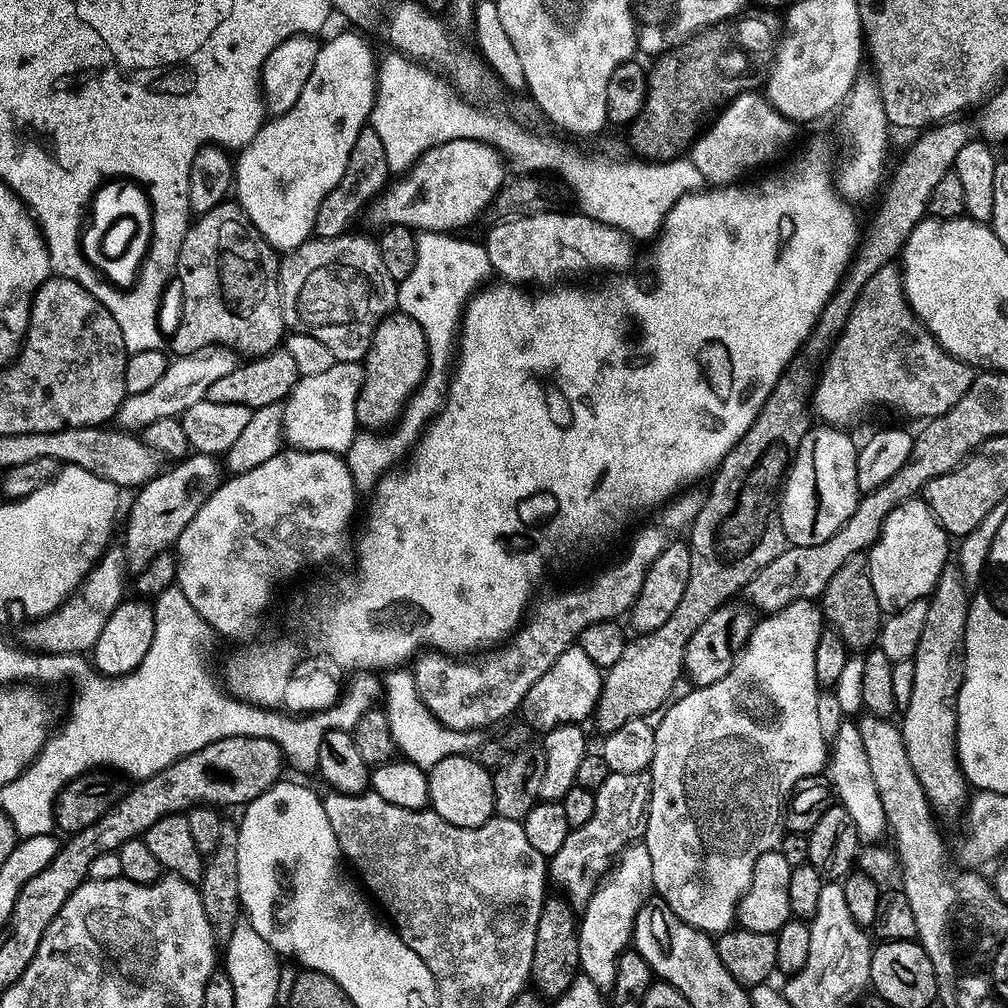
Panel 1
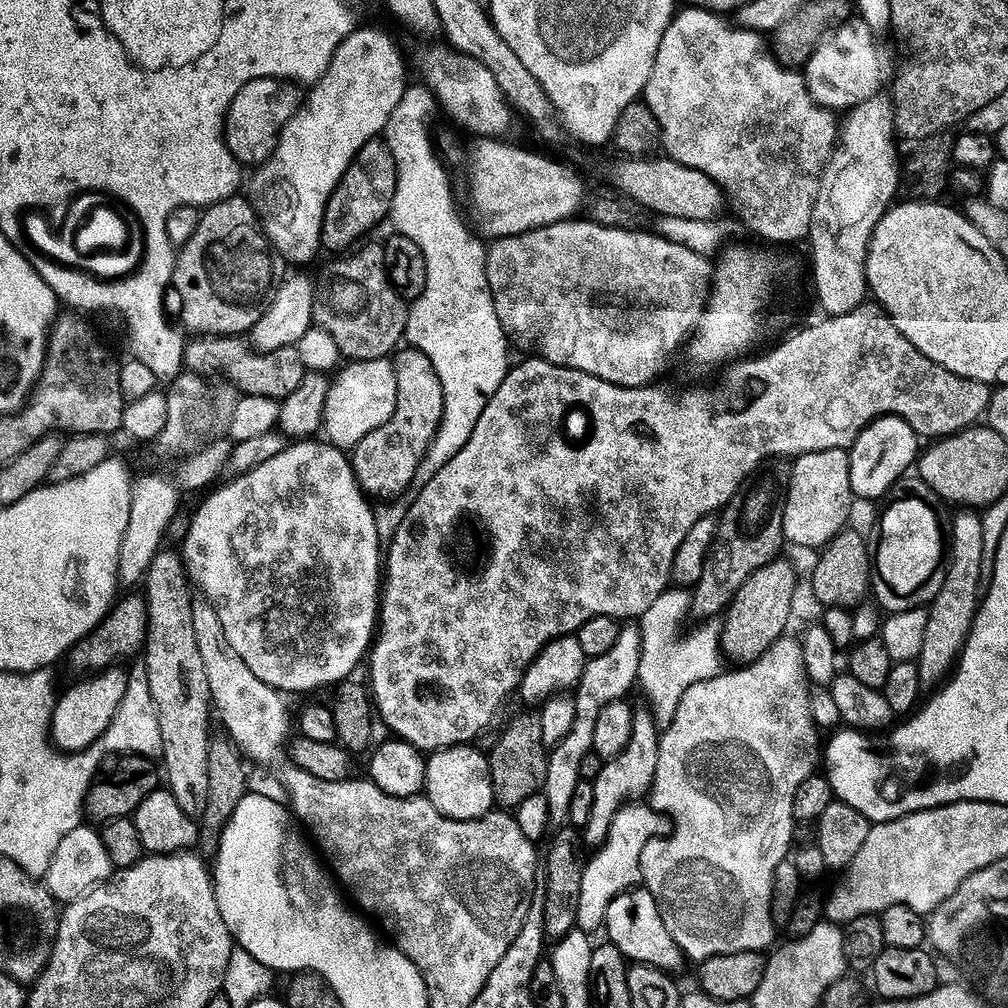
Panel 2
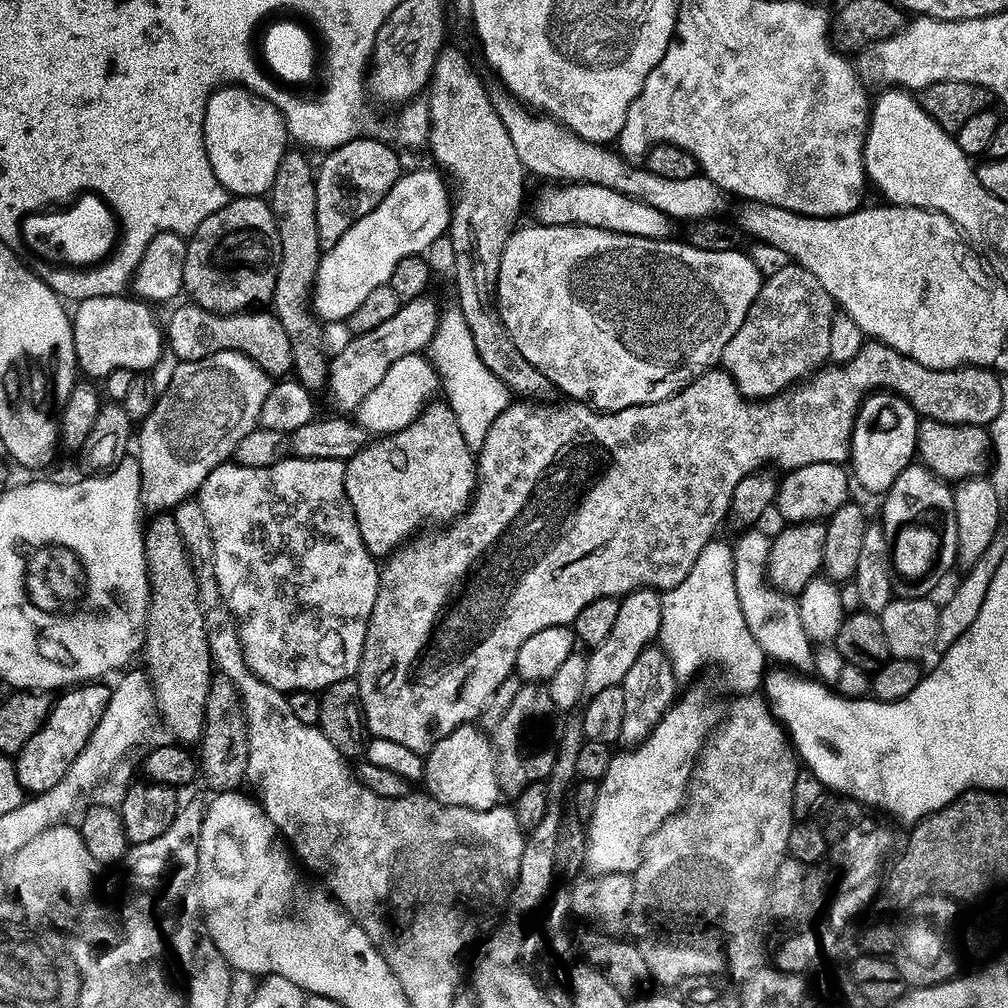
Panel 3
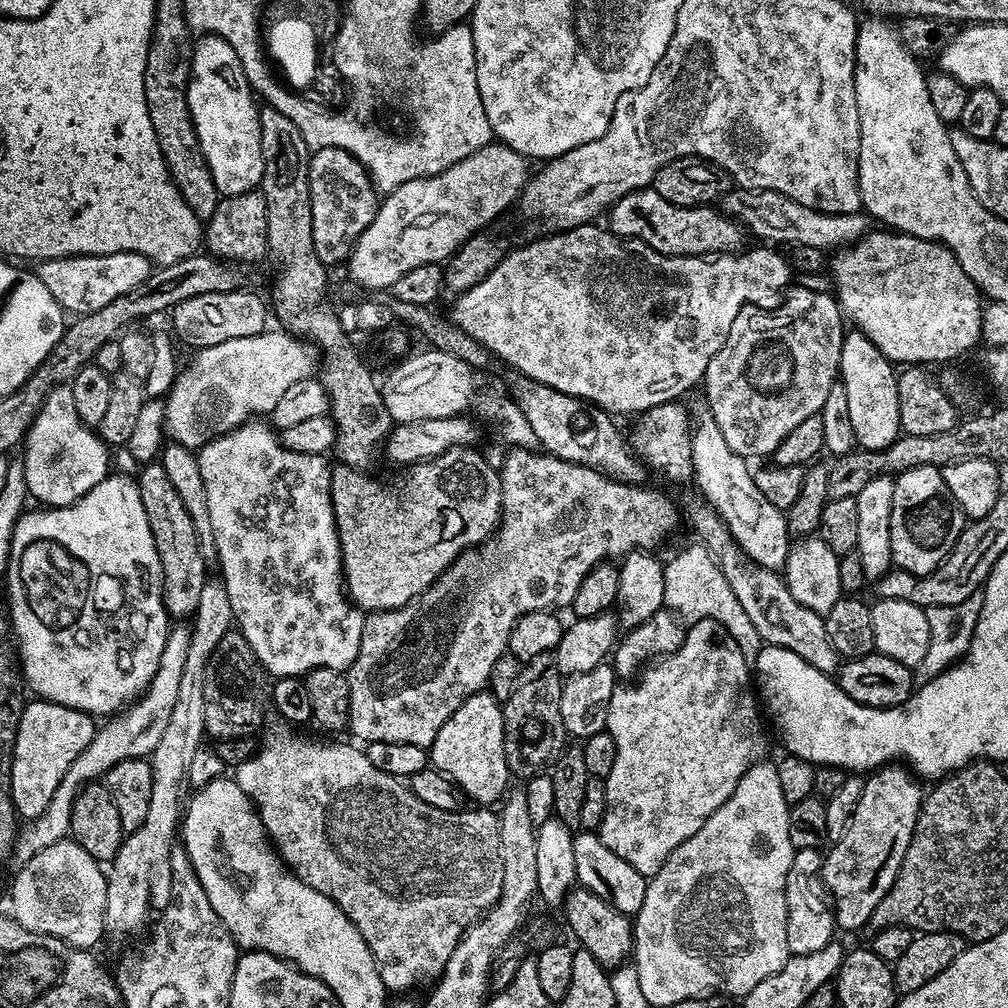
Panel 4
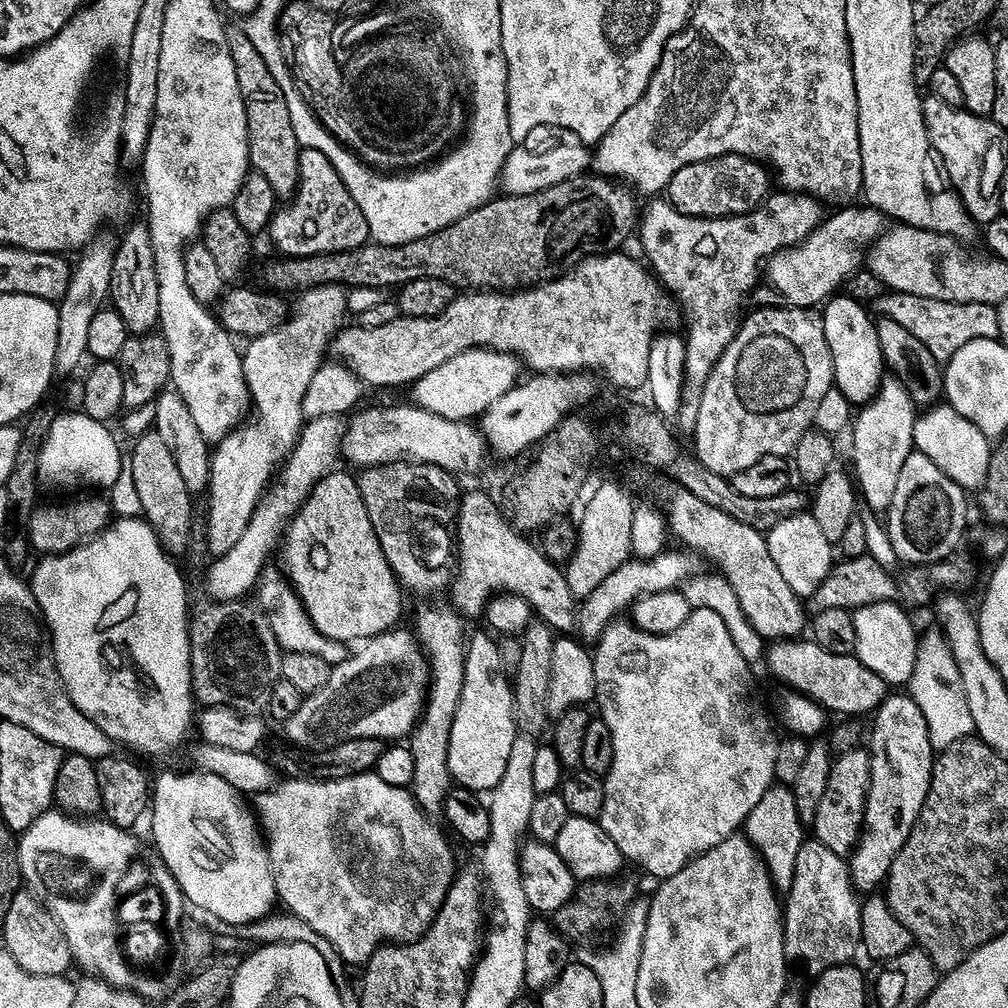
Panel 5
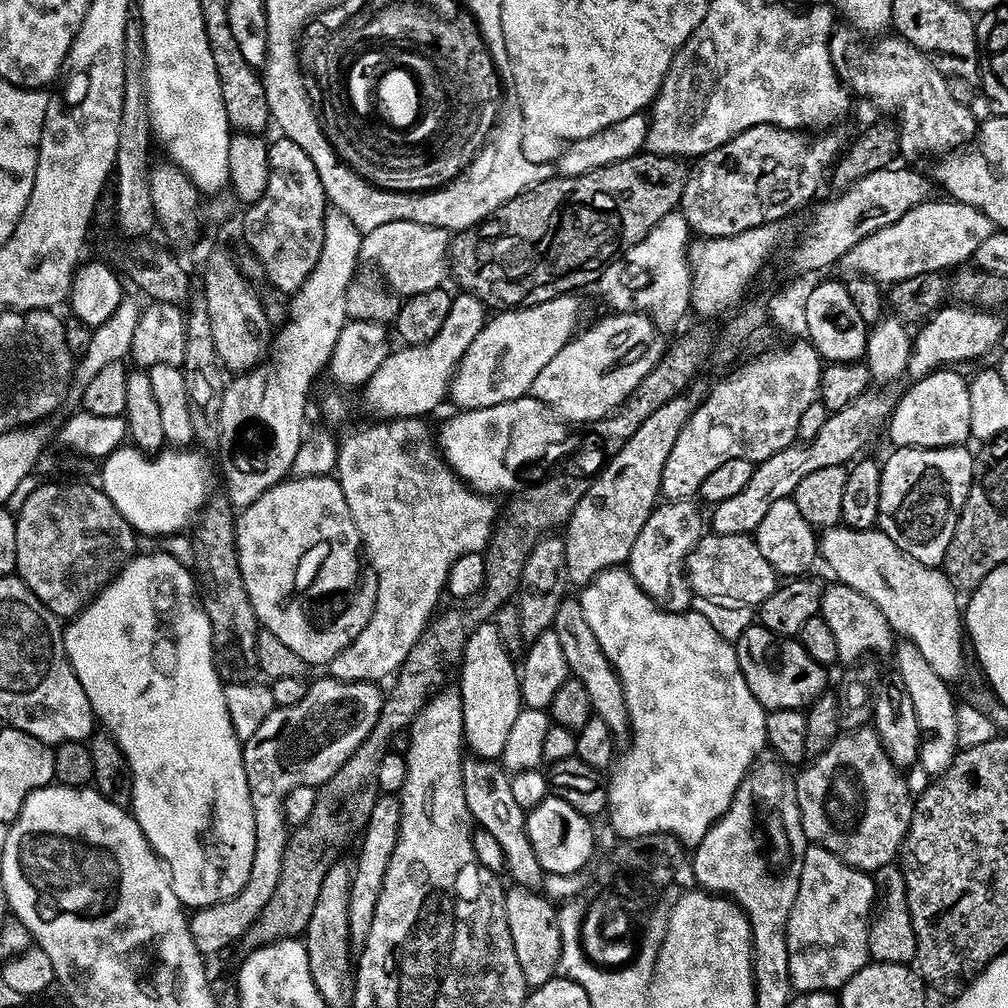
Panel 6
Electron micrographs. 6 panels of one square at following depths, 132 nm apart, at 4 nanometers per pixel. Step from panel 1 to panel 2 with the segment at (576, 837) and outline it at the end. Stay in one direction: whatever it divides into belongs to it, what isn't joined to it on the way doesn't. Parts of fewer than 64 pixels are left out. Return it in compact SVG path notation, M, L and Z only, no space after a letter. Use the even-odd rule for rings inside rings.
M637 707L632 713L632 729L630 730L630 742L619 754L611 760L601 763L596 777L592 779L594 790L594 806L590 810L590 818L582 828L582 840L585 845L599 846L606 838L610 828L610 822L622 805L626 802L636 802L640 796L652 787L652 779L658 766L658 746L660 745L661 729L656 728L652 716L644 708Z

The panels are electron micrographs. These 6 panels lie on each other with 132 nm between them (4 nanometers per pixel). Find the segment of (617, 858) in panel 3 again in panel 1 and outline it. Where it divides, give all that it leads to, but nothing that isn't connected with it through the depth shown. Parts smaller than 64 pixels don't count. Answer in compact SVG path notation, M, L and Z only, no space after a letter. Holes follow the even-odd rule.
M633 842L620 853L606 875L596 885L592 897L582 909L578 920L579 971L590 978L601 990L611 989L616 973L616 960L629 947L632 924L643 904L653 895L650 850L642 842Z

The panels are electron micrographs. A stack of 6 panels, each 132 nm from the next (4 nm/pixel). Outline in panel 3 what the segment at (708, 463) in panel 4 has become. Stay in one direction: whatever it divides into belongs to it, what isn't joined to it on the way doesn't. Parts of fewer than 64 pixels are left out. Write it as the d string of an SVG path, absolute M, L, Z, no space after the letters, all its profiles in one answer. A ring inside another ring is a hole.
M744 530L732 544L734 558L734 580L738 590L738 602L742 606L742 614L746 618L746 626L750 626L750 634L762 646L765 657L780 666L787 666L800 674L813 671L813 641L808 639L802 626L800 605L791 596L786 596L773 588L768 582L768 545L769 537L756 530Z

